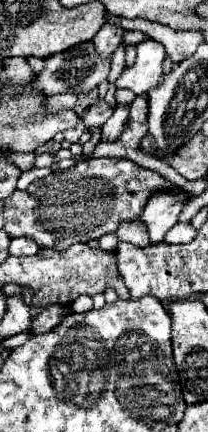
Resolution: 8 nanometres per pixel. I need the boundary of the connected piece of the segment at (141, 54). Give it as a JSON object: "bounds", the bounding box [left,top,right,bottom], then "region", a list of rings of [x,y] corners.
{"bounds":[115,39,165,95],"region":[[[147,39],[139,43],[135,49],[137,49],[135,65],[131,69],[125,69],[115,85],[131,89],[137,95],[145,95],[159,83],[159,77],[163,75],[161,65],[165,59],[165,47],[157,41]]]}

